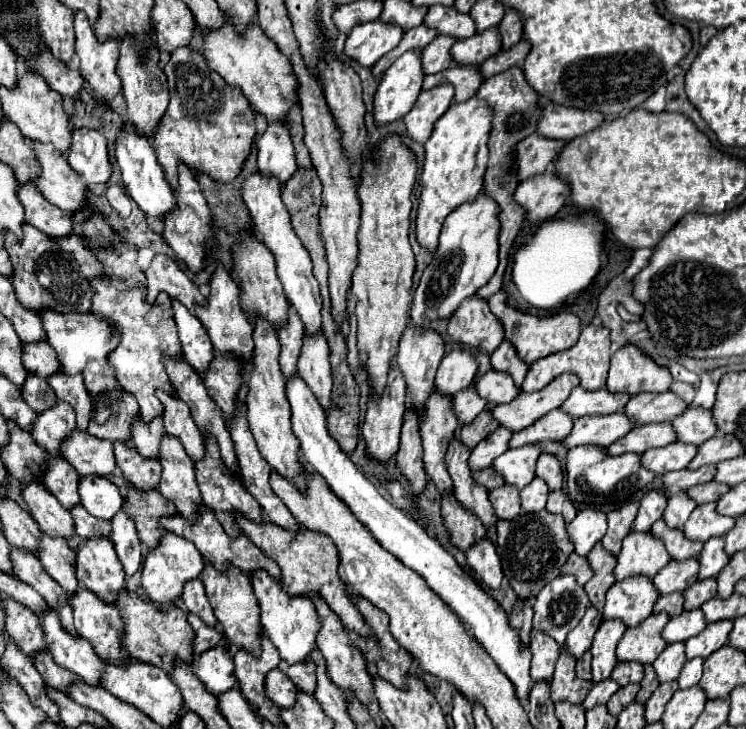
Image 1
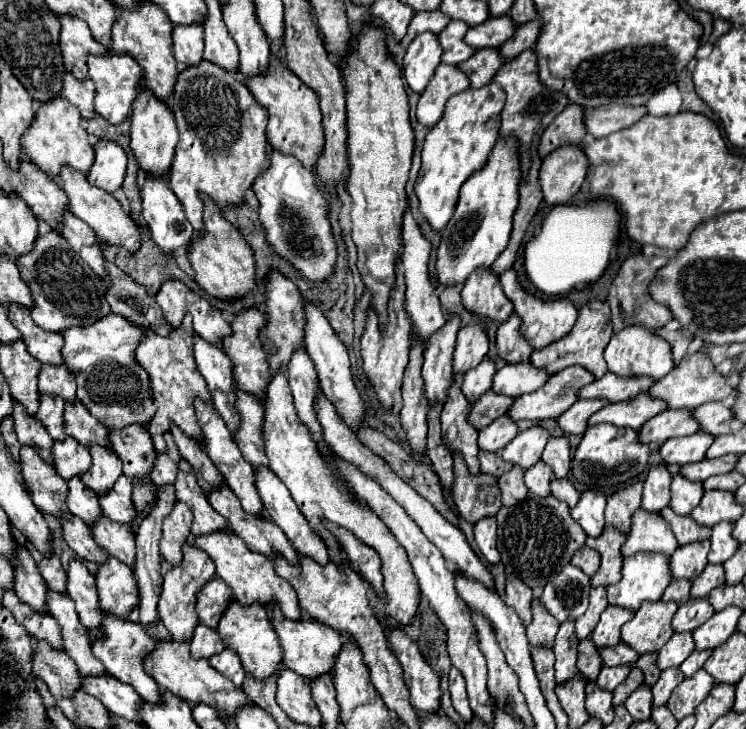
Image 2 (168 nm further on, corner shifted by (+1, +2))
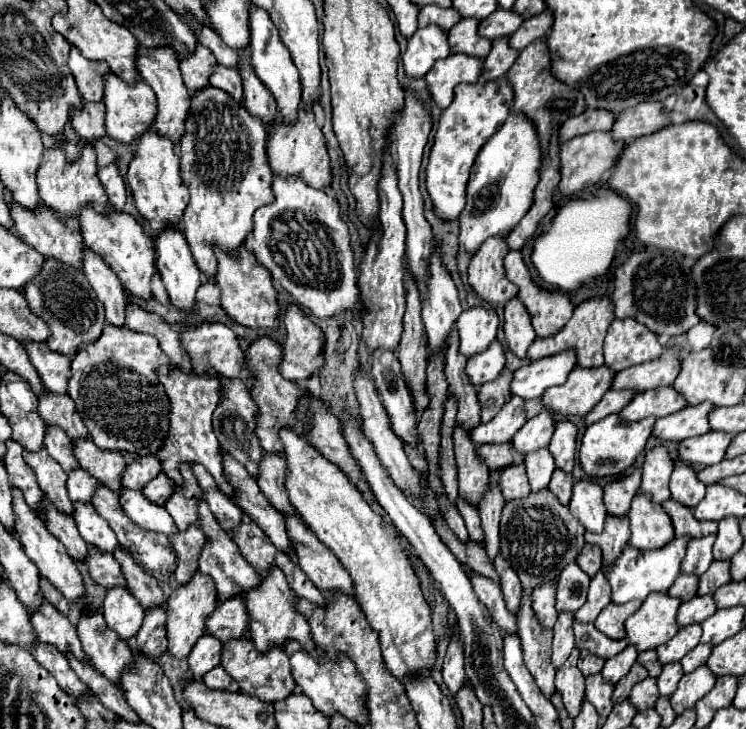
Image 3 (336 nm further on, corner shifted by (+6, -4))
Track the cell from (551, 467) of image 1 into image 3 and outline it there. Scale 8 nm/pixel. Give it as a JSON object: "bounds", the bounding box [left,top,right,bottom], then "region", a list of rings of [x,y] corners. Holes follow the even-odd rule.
{"bounds":[550,420,578,472],"region":[[[562,420],[556,424],[554,436],[550,440],[550,450],[556,460],[556,466],[564,472],[572,472],[574,466],[574,454],[576,454],[576,436],[578,428],[570,420]]]}

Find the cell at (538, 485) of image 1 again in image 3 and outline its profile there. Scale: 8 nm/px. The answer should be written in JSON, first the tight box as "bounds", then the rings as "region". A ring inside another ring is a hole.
{"bounds":[524,446,556,492],"region":[[[546,446],[538,448],[538,450],[532,450],[530,454],[526,454],[524,464],[526,464],[526,470],[528,470],[532,490],[536,492],[536,490],[546,488],[550,478],[552,478],[552,472],[556,470],[554,456],[550,454],[550,450]]]}

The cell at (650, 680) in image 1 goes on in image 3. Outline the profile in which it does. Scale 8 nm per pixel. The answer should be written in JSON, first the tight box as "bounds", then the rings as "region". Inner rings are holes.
{"bounds":[638,648,662,678],"region":[[[652,648],[652,650],[644,650],[644,652],[640,652],[640,654],[638,654],[638,662],[644,664],[644,666],[648,668],[648,674],[650,674],[652,678],[656,678],[656,676],[662,672],[662,664],[660,664],[658,654],[656,654],[654,648]]]}

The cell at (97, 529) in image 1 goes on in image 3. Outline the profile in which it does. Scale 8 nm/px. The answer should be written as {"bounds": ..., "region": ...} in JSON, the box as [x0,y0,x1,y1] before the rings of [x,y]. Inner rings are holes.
{"bounds":[114,548,166,610],"region":[[[118,548],[114,552],[114,558],[120,562],[124,578],[128,582],[128,590],[138,598],[138,602],[142,604],[144,610],[150,608],[164,608],[166,598],[158,586],[156,578],[150,578],[150,574],[142,574],[142,568],[134,562],[134,558],[130,558],[130,554],[126,554],[126,550]]]}

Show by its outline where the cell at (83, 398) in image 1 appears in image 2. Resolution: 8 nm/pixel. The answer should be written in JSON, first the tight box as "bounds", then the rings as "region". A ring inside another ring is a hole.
{"bounds":[65,398,107,446],"region":[[[75,398],[73,402],[65,402],[65,432],[79,440],[83,446],[91,444],[107,444],[107,428],[91,416],[91,412]]]}

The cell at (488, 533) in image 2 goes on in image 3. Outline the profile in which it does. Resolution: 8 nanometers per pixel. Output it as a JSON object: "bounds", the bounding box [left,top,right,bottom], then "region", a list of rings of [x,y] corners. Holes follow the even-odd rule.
{"bounds":[478,472,506,560],"region":[[[490,472],[490,490],[486,490],[484,498],[478,502],[480,508],[480,518],[482,518],[482,528],[484,528],[484,548],[488,552],[488,558],[494,560],[500,548],[500,536],[498,536],[498,524],[500,524],[500,514],[504,508],[506,500],[502,496],[500,484],[498,484],[498,472]]]}

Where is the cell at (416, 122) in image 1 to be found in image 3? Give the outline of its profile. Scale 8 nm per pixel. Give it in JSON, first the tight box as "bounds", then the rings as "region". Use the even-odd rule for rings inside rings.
{"bounds":[426,54,484,110],"region":[[[450,54],[444,60],[438,60],[432,70],[426,74],[428,90],[432,100],[444,110],[454,98],[454,88],[460,82],[478,82],[482,74],[484,60],[468,54]]]}

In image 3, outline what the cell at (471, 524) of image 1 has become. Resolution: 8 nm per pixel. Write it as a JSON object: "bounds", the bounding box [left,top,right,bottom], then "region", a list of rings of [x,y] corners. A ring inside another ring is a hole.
{"bounds":[454,426,488,502],"region":[[[462,426],[454,428],[454,452],[458,462],[458,488],[460,496],[480,502],[488,488],[488,474],[484,460],[476,454],[476,444],[470,440],[468,432]]]}

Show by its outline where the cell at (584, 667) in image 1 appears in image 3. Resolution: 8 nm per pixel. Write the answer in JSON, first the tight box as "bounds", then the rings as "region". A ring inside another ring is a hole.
{"bounds":[578,650,606,676],"region":[[[582,650],[582,652],[580,652],[580,658],[578,658],[578,668],[580,668],[580,672],[582,672],[584,676],[590,676],[590,674],[598,674],[598,672],[602,670],[604,662],[606,662],[604,658],[594,656],[594,654],[590,654],[588,650]]]}

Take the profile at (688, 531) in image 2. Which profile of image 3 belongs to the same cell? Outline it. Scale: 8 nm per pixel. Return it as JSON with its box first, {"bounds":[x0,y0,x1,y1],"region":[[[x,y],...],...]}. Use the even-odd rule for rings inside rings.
{"bounds":[664,498,718,538],"region":[[[672,498],[666,500],[664,504],[664,510],[670,514],[672,522],[674,522],[674,530],[676,530],[676,536],[692,536],[692,538],[702,538],[702,536],[708,536],[708,534],[714,534],[718,530],[718,524],[716,522],[698,522],[692,514],[690,508],[686,508],[684,504],[680,502],[674,502]]]}

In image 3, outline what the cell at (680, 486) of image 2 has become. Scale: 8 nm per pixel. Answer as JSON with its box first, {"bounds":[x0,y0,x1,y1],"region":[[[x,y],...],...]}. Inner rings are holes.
{"bounds":[670,464,706,508],"region":[[[676,464],[674,474],[670,478],[672,498],[684,506],[694,508],[702,496],[706,486],[696,478],[696,470],[690,464]]]}

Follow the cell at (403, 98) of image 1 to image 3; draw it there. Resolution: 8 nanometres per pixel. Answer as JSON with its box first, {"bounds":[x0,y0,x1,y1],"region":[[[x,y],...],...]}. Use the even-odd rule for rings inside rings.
{"bounds":[402,24,450,78],"region":[[[428,24],[418,28],[414,36],[408,40],[408,48],[402,56],[402,64],[408,76],[422,78],[436,60],[450,56],[448,32],[436,24]]]}

